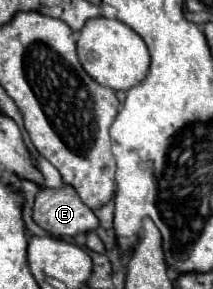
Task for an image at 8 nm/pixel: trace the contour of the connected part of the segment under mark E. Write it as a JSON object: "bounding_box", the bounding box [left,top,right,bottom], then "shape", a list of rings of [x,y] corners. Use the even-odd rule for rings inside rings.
{"bounding_box":[33,185,99,237],"shape":[[[69,185],[59,191],[41,189],[33,203],[33,221],[57,237],[87,233],[99,225],[93,211]]]}

